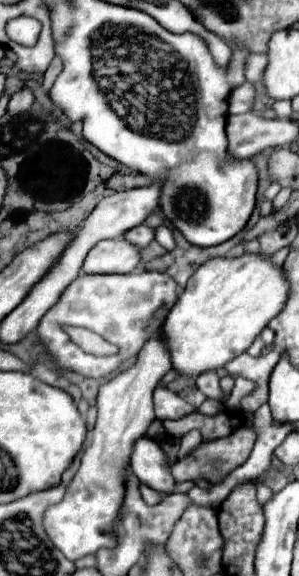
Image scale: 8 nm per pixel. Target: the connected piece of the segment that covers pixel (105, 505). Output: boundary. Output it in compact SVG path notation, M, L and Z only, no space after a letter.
M154 334L138 354L132 368L120 372L118 376L104 382L98 390L98 418L92 432L92 444L82 454L82 464L72 482L66 486L62 502L48 506L44 512L44 532L50 542L68 558L78 560L86 554L94 554L100 548L114 546L116 538L112 532L114 518L120 510L124 498L124 468L132 454L134 442L146 434L148 424L154 420L152 392L158 380L172 368L168 350L160 338Z

